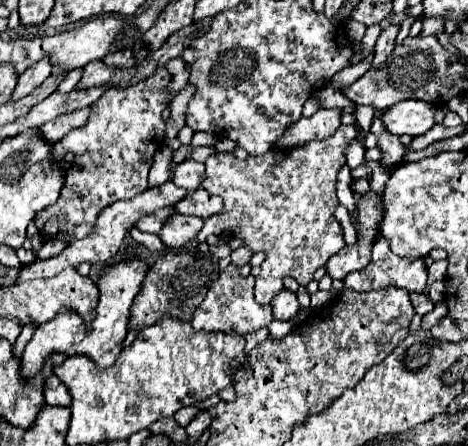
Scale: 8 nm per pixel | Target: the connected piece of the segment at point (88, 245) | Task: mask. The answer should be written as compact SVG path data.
M168 180L168 182L164 182L162 186L148 188L146 192L142 192L142 194L130 198L130 200L118 200L118 202L110 204L110 208L106 208L106 210L100 212L100 216L98 216L98 220L96 220L96 224L94 224L94 230L92 230L86 238L82 238L82 240L74 242L74 244L68 244L58 256L52 256L52 258L48 258L48 260L36 260L34 264L22 268L22 272L20 272L20 276L18 276L18 282L26 282L26 280L34 280L34 278L50 278L50 276L56 276L58 272L62 272L64 268L68 268L68 266L74 266L74 268L76 268L76 266L82 264L82 262L106 264L108 260L112 260L112 258L118 254L118 250L120 250L120 246L122 246L122 242L124 242L126 232L136 224L138 218L146 216L146 214L152 214L152 212L156 212L158 208L174 206L174 204L180 202L184 196L186 196L186 190L184 190L184 188L178 188L172 180Z

